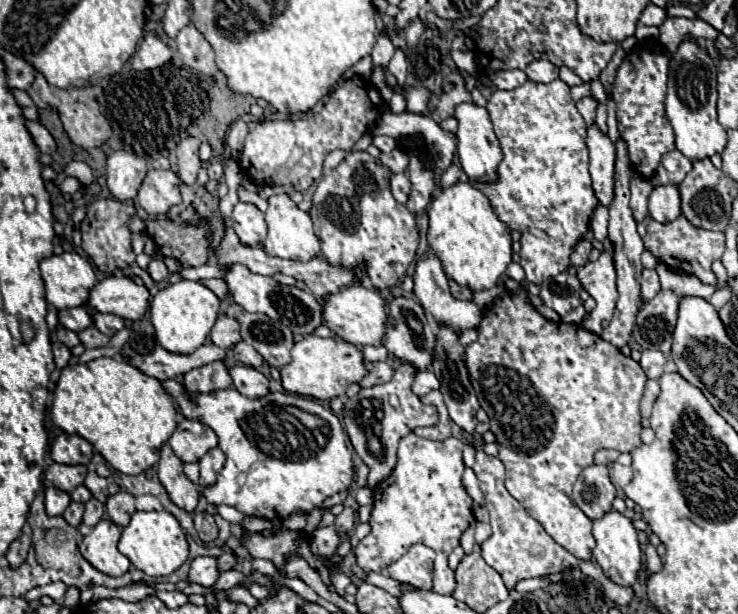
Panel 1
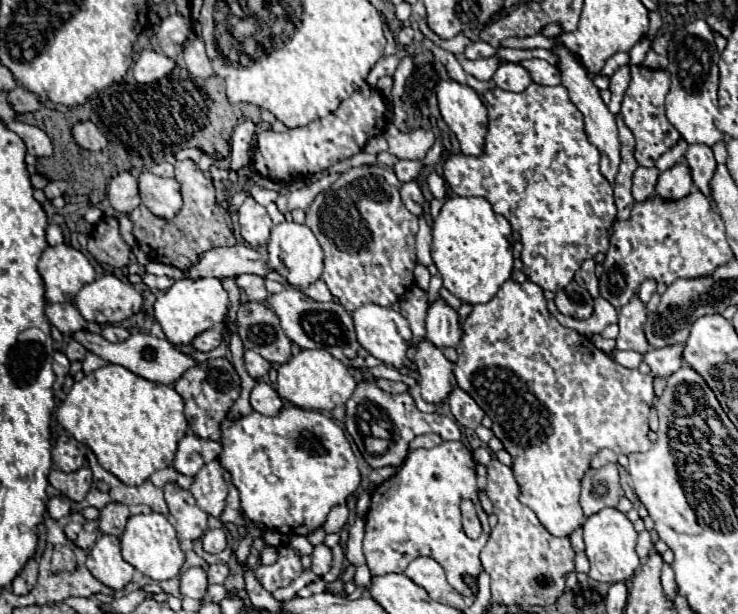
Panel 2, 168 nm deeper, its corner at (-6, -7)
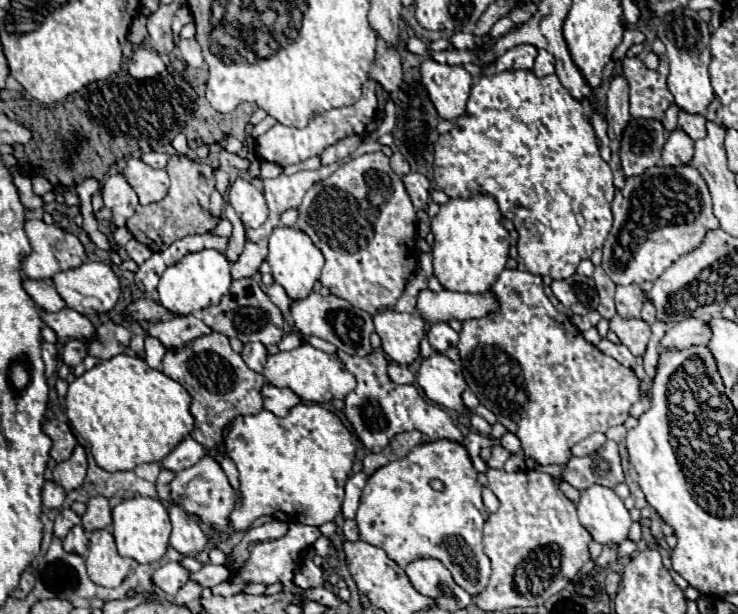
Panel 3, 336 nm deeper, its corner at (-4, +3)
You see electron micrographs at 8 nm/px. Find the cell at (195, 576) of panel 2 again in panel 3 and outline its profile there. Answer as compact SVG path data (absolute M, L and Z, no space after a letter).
M168 562L154 574L154 584L158 584L166 594L176 594L190 580L190 572L182 568L180 562Z

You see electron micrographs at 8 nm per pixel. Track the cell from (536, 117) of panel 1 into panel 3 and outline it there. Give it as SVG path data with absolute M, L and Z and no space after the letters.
M514 70L514 72L498 72L494 76L482 76L482 78L474 80L472 88L474 90L470 94L466 114L462 118L458 118L454 122L454 128L448 134L440 136L436 146L434 146L434 180L436 180L436 184L450 198L468 198L468 196L478 194L478 192L486 192L486 194L492 194L496 198L502 216L512 220L516 230L518 230L518 234L520 234L520 238L518 238L518 258L516 258L518 260L518 270L540 274L540 276L550 276L552 280L564 280L564 278L572 276L576 272L578 262L584 260L584 258L590 258L590 254L596 248L602 248L602 244L606 242L606 236L610 234L610 224L612 224L610 204L612 204L614 194L616 194L616 188L612 184L610 166L600 158L598 144L596 144L596 134L592 130L592 124L588 122L590 112L592 112L590 106L586 102L574 100L562 88L562 84L560 84L556 74L538 78L530 70Z

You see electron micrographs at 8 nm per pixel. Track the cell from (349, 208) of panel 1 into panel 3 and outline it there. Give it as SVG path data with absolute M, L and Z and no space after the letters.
M372 152L342 164L332 176L314 184L306 192L298 212L300 216L296 226L312 238L312 242L326 258L320 282L328 286L334 296L344 298L354 308L360 308L368 314L376 314L396 304L410 274L418 266L414 256L416 210L408 198L402 178L390 168L388 156L384 156L382 152Z

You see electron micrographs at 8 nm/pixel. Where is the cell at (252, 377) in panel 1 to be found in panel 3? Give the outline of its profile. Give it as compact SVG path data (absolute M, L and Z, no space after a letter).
M272 384L262 386L264 408L276 416L286 416L290 408L300 404L300 398L290 388L276 388Z

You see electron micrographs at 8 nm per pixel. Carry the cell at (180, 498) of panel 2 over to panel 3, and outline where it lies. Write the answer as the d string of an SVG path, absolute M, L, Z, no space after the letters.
M170 500L168 508L170 520L172 520L172 536L170 546L174 546L182 554L198 554L206 546L206 536L200 528L200 524L180 506Z

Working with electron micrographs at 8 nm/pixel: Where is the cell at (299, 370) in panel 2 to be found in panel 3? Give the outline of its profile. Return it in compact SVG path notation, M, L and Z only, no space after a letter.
M302 344L290 352L278 352L276 356L268 356L264 366L264 378L268 384L278 388L290 388L300 400L326 404L334 398L344 398L348 392L356 388L354 376L346 370L342 360L334 354L326 354L310 344Z

